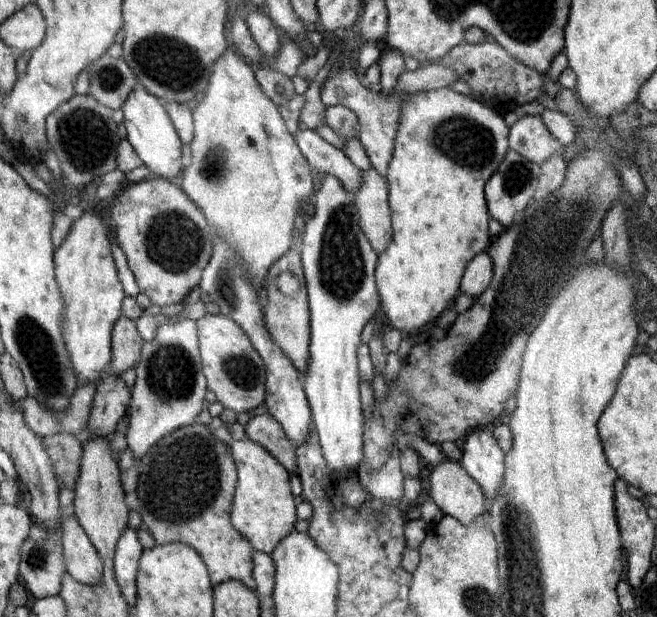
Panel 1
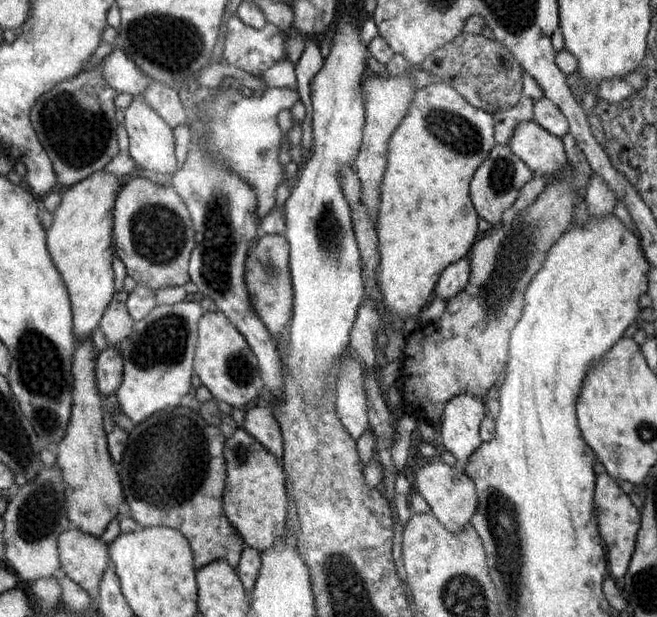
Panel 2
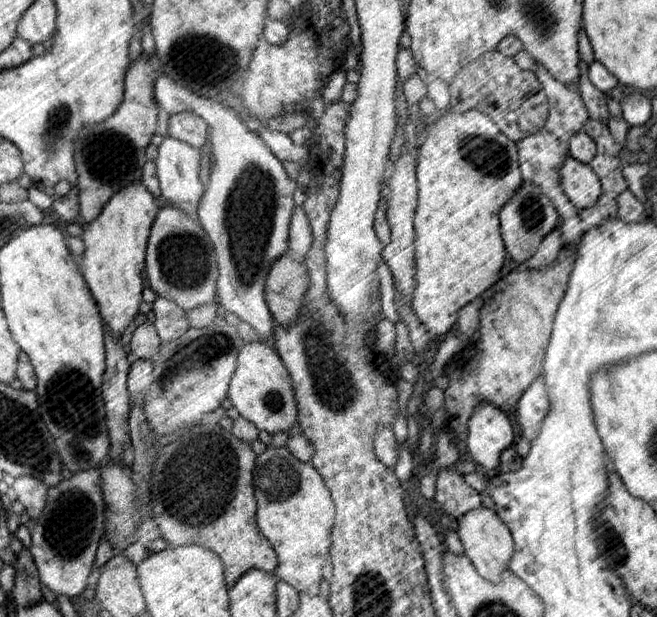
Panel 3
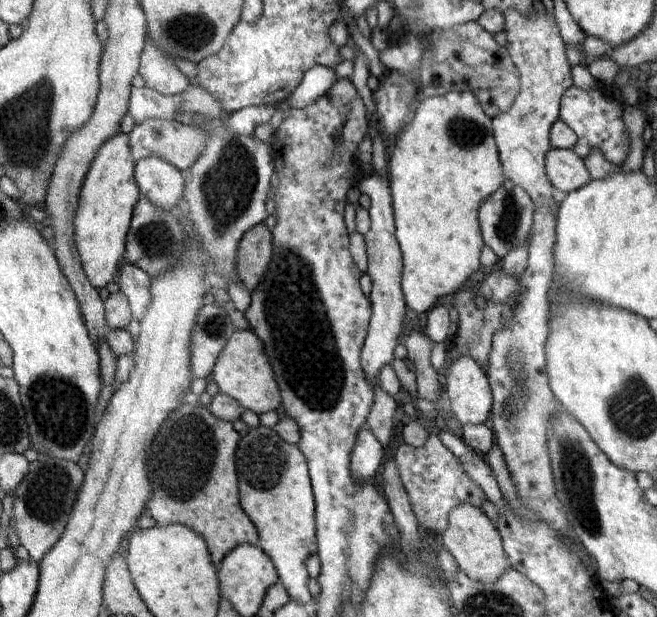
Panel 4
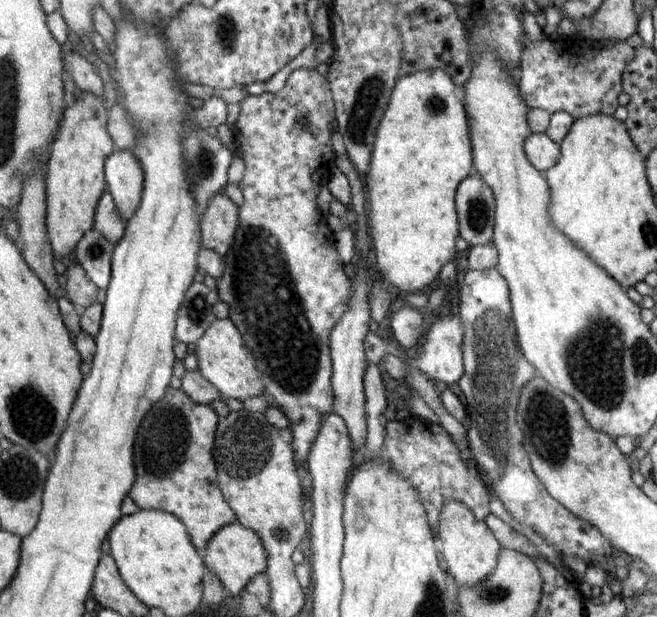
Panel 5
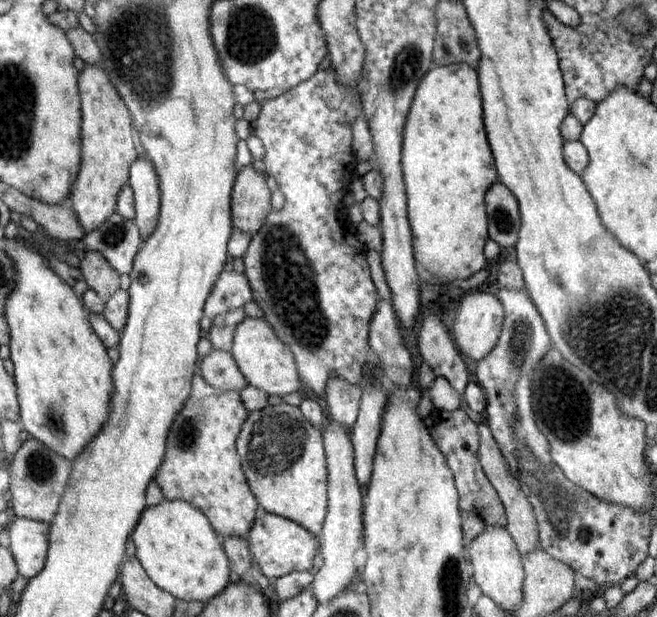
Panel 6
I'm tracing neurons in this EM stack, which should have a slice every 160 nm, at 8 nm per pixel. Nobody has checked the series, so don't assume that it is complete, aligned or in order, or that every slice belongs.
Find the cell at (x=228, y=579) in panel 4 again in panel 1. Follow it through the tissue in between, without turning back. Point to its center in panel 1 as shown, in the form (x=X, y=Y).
(x=236, y=614)

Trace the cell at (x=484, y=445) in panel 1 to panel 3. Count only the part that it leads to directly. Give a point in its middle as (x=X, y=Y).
(x=491, y=433)

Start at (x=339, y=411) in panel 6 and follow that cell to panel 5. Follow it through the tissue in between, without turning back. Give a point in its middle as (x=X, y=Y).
(x=331, y=460)

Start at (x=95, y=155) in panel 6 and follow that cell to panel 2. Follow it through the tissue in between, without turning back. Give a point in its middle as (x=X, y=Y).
(x=80, y=241)

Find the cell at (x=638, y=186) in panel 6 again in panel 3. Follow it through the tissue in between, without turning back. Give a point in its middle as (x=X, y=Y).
(x=630, y=292)

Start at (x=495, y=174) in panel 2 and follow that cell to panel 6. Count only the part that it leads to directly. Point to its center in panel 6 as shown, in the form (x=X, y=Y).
(x=504, y=217)

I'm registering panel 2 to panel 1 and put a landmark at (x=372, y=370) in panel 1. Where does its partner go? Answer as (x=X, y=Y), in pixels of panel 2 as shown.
(x=360, y=362)

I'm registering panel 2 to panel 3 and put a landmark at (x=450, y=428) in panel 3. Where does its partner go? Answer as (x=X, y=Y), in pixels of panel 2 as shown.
(x=420, y=402)

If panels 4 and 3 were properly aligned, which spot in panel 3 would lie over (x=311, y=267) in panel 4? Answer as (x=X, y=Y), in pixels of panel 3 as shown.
(x=331, y=284)

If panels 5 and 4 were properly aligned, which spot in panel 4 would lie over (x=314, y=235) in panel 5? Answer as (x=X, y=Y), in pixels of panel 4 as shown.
(x=342, y=252)

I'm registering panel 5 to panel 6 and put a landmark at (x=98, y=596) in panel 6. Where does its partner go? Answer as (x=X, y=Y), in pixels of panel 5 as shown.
(x=74, y=600)

